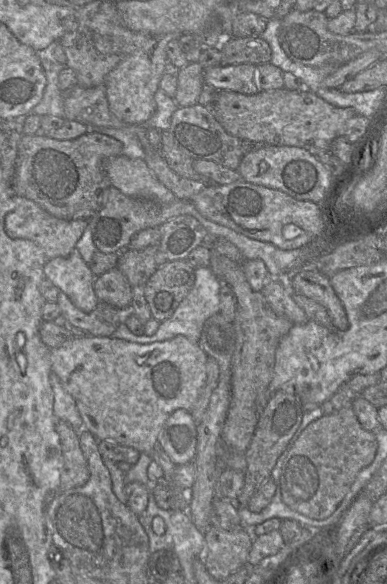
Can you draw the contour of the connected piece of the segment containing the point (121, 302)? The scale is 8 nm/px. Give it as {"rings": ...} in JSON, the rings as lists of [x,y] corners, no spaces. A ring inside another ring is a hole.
{"rings":[[[117,267],[96,277],[93,287],[99,302],[129,311],[133,287]]]}

